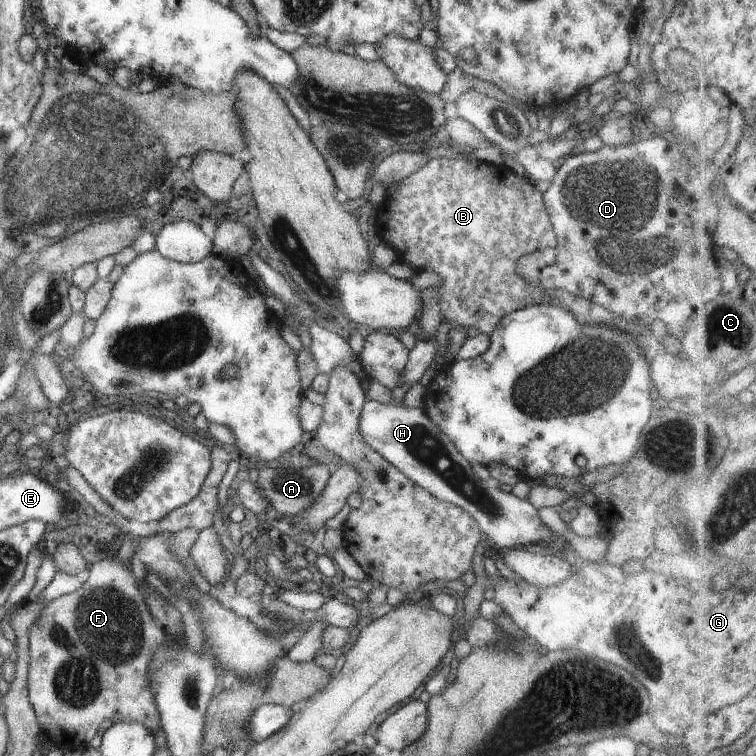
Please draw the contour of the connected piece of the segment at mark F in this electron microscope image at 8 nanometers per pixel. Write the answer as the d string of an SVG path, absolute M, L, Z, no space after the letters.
M125 534L116 556L96 561L84 575L84 584L70 594L48 601L36 624L30 628L29 699L45 736L63 752L83 750L98 734L104 720L140 722L151 732L161 725L152 688L148 684L150 660L166 640L165 629L150 613L131 569L136 540Z

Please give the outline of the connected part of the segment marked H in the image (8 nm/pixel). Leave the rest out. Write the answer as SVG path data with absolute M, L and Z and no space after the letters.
M365 401L358 424L362 440L393 464L422 488L444 502L463 508L474 517L481 532L485 532L491 545L499 552L514 548L533 548L542 552L550 550L562 556L570 549L564 538L560 538L540 520L539 509L530 502L512 493L506 493L496 483L486 483L472 470L472 465L454 448L449 438L428 418L426 410L390 406L378 401Z

